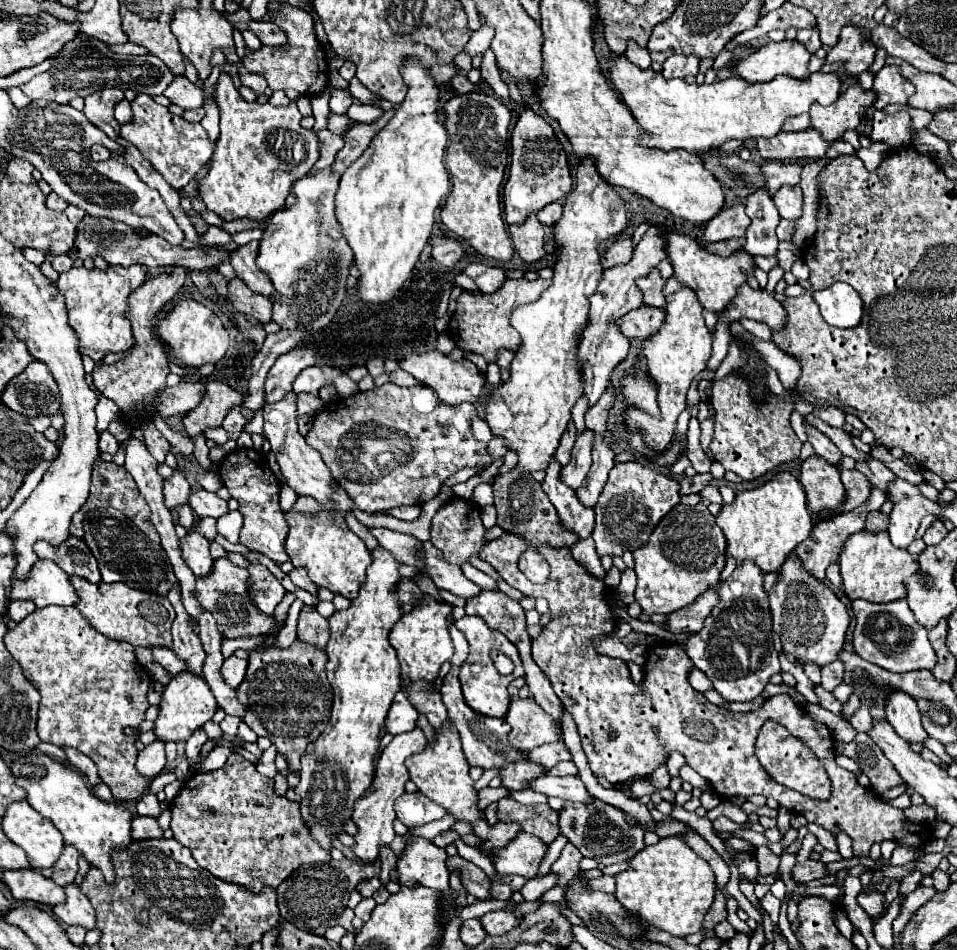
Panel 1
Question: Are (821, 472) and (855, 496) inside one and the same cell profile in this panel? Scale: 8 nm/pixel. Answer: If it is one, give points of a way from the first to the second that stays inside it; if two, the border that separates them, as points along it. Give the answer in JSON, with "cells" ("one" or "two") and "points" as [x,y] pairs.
{"cells":"two","points":[[834,513],[845,501],[846,492],[840,479],[840,471]]}

